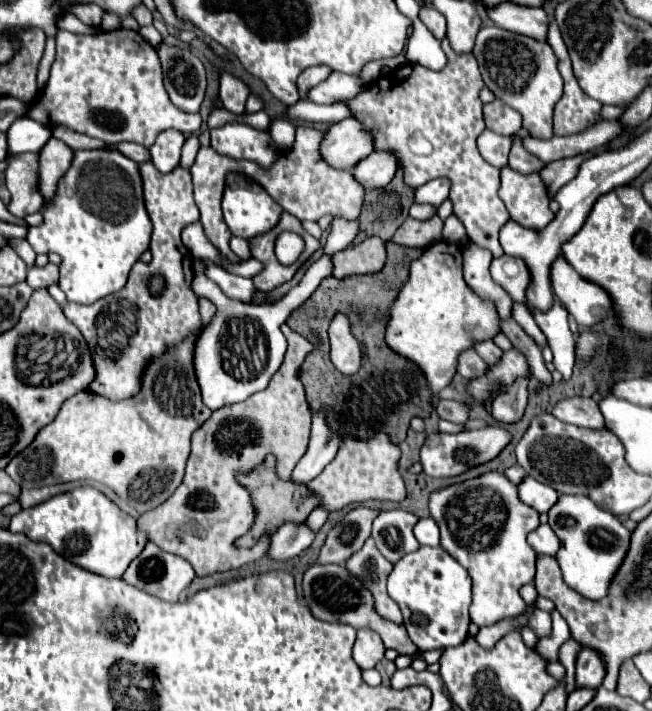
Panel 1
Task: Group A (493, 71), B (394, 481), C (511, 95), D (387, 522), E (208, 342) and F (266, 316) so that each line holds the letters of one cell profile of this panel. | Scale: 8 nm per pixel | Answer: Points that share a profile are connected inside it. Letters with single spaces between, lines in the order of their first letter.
A C
B
D
E F

